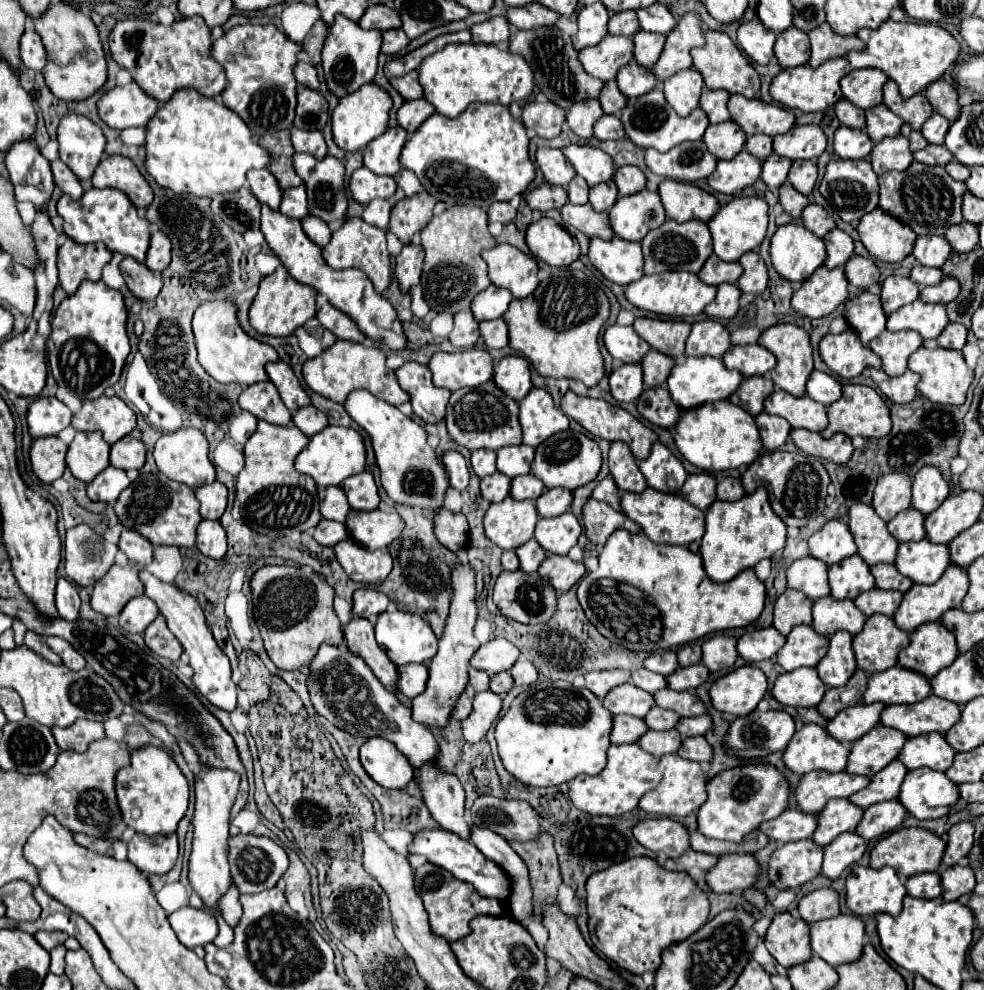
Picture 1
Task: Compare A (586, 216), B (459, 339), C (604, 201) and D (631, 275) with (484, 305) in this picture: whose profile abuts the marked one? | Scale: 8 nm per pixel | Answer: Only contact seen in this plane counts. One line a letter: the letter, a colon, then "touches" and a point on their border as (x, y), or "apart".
A: apart
B: touches (473, 316)
C: apart
D: apart

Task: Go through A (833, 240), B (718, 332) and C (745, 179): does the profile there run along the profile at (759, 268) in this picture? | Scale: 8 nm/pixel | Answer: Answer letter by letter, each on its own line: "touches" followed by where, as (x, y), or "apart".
A: apart
B: apart
C: apart

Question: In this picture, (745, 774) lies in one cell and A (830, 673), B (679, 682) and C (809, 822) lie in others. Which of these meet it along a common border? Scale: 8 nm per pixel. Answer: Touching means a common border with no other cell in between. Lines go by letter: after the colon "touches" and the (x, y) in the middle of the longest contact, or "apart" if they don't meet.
A: apart
B: apart
C: touches (772, 819)

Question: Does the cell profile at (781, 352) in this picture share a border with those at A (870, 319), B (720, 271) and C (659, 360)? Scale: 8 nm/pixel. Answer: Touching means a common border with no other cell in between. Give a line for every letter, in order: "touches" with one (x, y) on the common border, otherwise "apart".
A: apart
B: apart
C: apart

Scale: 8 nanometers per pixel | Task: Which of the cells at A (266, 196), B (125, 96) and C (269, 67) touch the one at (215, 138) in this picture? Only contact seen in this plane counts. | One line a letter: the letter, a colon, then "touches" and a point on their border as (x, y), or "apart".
A: touches (253, 169)
B: touches (151, 117)
C: touches (238, 116)

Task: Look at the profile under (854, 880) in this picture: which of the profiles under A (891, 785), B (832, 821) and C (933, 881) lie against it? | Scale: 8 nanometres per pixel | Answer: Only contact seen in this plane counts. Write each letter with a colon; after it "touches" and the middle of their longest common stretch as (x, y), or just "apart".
A: apart
B: apart
C: touches (905, 888)

